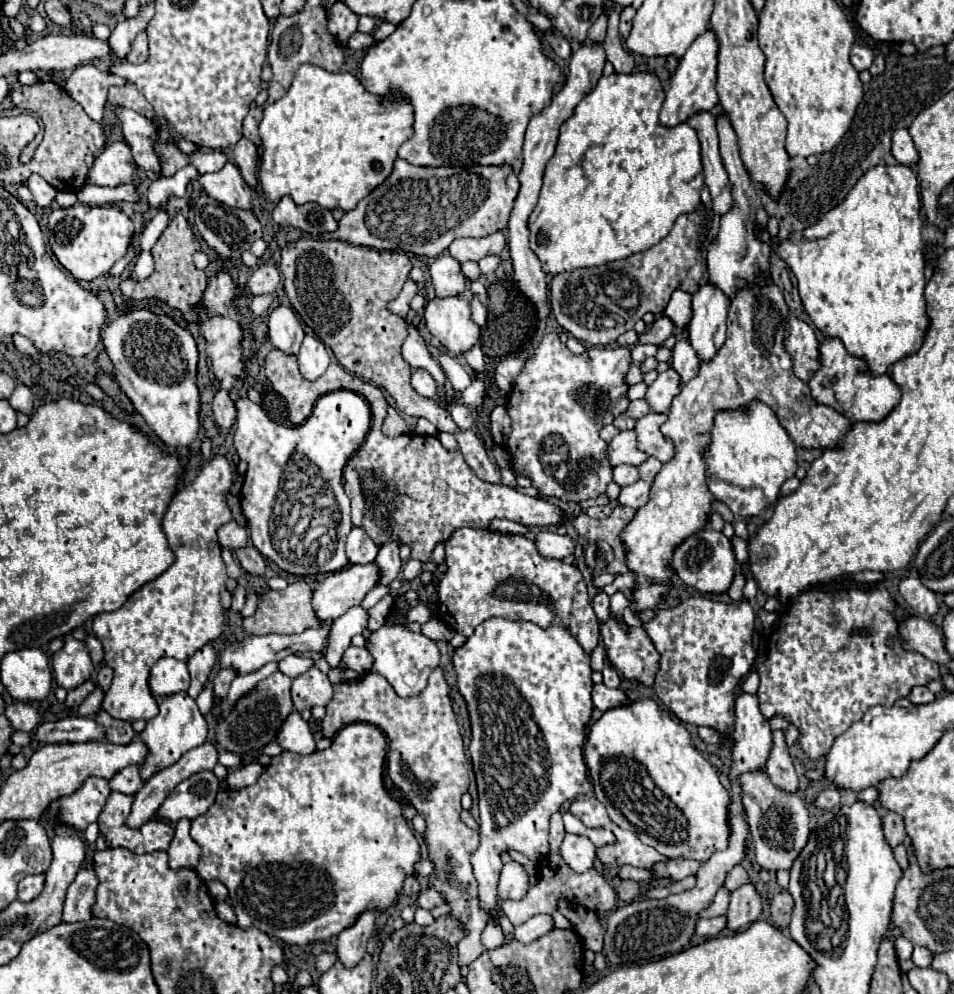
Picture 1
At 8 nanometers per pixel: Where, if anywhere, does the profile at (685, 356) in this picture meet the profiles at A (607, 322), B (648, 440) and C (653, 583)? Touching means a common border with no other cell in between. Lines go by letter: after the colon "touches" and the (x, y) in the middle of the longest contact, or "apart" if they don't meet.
A: apart
B: apart
C: touches (694, 376)

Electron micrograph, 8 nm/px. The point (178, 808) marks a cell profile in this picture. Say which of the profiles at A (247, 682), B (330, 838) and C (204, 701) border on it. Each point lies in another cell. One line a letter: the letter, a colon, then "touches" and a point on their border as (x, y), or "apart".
A: apart
B: touches (208, 808)
C: apart

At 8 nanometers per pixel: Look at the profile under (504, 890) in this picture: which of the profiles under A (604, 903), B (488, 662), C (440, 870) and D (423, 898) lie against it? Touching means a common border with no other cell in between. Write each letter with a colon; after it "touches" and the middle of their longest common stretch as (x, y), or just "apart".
A: touches (516, 900)
B: touches (497, 883)
C: apart
D: apart

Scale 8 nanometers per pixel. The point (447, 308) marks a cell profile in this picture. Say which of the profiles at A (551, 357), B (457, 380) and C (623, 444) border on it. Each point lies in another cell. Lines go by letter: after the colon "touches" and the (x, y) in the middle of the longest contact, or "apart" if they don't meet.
A: apart
B: touches (450, 354)
C: apart

